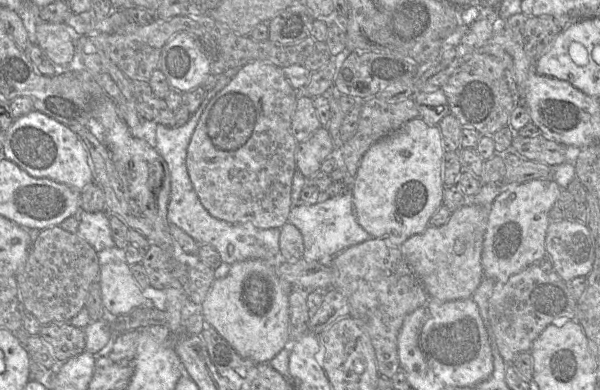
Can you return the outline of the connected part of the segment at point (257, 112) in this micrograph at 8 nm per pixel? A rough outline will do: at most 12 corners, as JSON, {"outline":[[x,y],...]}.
{"outline":[[264,61],[208,103],[187,171],[215,218],[288,222],[296,91]]}

